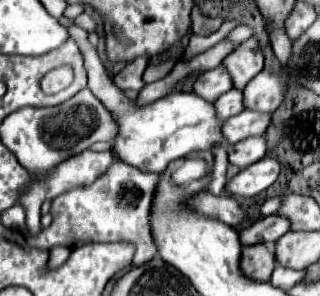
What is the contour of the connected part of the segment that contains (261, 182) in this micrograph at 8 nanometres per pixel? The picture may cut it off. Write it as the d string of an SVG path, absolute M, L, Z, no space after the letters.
M262 158L252 166L240 170L238 176L230 178L224 190L230 190L230 194L238 194L238 198L252 198L264 192L268 186L272 186L278 174L280 174L278 160Z

